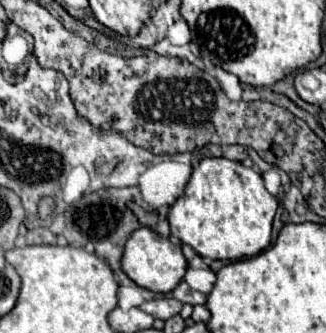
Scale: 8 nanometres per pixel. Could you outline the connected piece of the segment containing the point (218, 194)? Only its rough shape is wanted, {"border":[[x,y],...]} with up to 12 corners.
{"border":[[203,158],[171,236],[211,260],[257,256],[279,200],[261,174]]}

